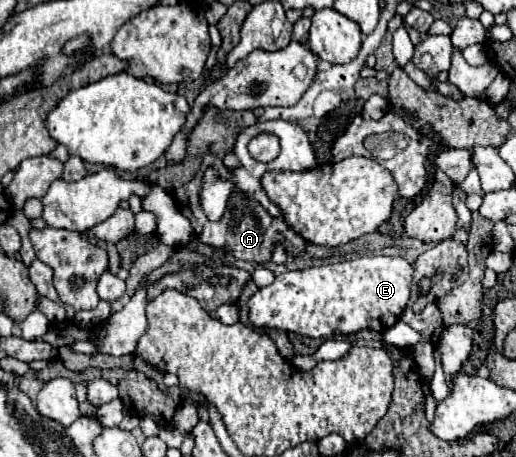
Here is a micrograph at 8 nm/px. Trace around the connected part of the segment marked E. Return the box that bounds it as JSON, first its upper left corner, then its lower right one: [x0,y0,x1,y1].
[248,256,414,338]

